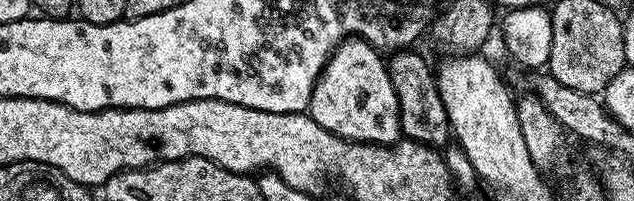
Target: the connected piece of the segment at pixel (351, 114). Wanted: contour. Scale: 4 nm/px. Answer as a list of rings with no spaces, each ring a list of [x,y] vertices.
[[[344,39],[320,73],[311,94],[309,114],[321,129],[353,143],[390,145],[400,142],[399,102],[384,56],[364,39]]]

